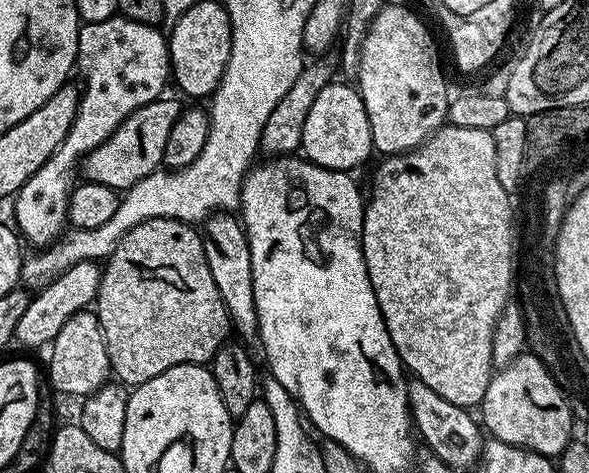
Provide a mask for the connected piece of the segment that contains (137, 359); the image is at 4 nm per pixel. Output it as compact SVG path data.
M150 219L121 237L117 249L102 264L93 310L103 330L114 378L131 389L177 365L210 364L233 331L225 301L213 285L209 261L205 261L202 234L192 224L176 219Z

